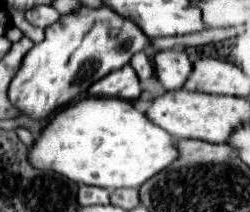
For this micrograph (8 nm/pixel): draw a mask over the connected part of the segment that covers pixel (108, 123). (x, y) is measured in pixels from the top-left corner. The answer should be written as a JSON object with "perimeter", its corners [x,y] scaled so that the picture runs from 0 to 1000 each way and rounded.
{"perimeter":[[[340,462],[292,500],[252,509],[204,557],[204,575],[180,594],[180,613],[140,660],[116,717],[124,774],[140,774],[164,802],[244,811],[244,830],[308,868],[404,877],[428,896],[560,892],[588,849],[604,849],[604,830],[660,802],[708,745],[716,745],[708,651],[692,651],[676,623],[612,585],[580,528],[540,519],[524,481],[500,481],[476,462]]]}

